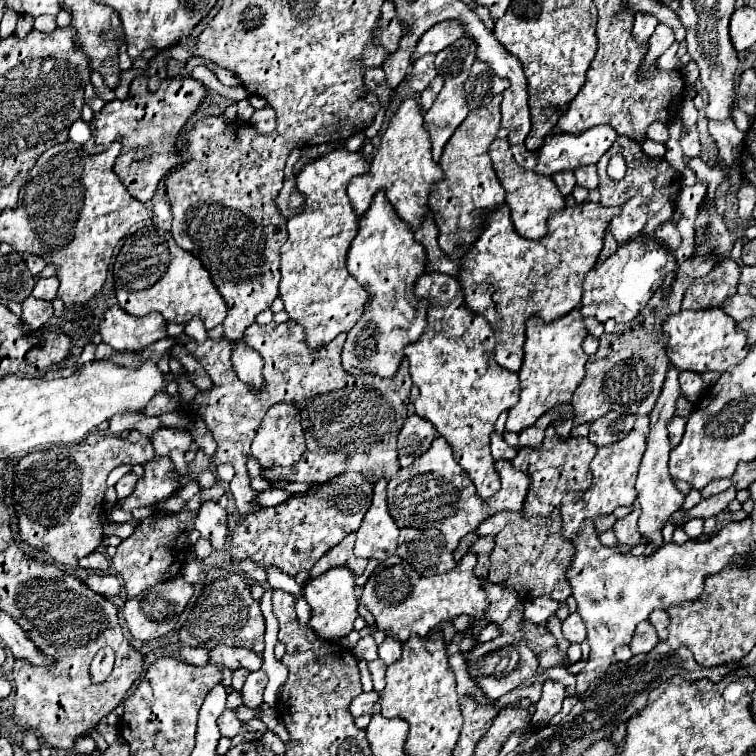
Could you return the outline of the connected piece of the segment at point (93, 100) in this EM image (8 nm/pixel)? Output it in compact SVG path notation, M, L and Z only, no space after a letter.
M88 83L86 85L86 91L84 91L84 99L86 99L86 103L92 107L92 111L94 113L98 113L98 111L102 111L102 107L104 107L104 101L94 93L94 89L92 89L92 83Z

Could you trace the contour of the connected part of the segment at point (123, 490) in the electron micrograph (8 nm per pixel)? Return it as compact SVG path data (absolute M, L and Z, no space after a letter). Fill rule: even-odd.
M126 473L126 475L124 475L118 483L116 483L116 493L118 493L118 499L128 497L128 495L134 491L137 481L138 477L134 475L134 473Z

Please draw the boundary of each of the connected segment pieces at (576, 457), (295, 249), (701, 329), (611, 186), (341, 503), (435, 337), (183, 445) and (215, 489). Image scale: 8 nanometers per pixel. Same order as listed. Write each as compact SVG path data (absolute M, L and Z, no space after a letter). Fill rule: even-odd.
M548 427L540 449L520 447L512 465L526 473L532 481L520 513L496 513L476 529L476 535L494 535L494 549L490 553L490 583L500 583L514 589L520 599L532 601L548 595L554 601L564 601L570 595L566 569L574 555L574 545L562 539L560 501L568 491L582 491L592 485L590 461L596 455L594 443L588 437L558 439L558 433Z
M336 149L306 163L302 173L296 177L296 191L304 195L304 205L300 213L296 213L286 221L288 241L280 249L280 257L282 257L280 297L284 301L284 309L290 315L290 319L304 327L306 345L310 349L320 349L326 343L330 343L338 333L350 331L354 323L360 319L364 305L368 301L368 293L364 291L364 287L358 285L358 281L346 271L346 251L358 231L358 217L354 213L354 207L350 205L346 187L352 177L364 175L368 169L370 169L370 163L360 153Z
M702 309L702 311L680 311L678 315L672 315L670 319L666 319L664 323L664 335L668 337L666 341L666 353L670 363L678 369L678 371L718 371L724 373L726 369L742 363L742 359L748 355L748 343L746 343L746 333L742 329L738 329L736 321L730 319L722 309Z
M618 137L614 141L614 145L602 155L602 159L598 161L598 175L600 175L600 203L602 205L620 205L622 211L620 215L616 215L614 221L610 221L610 231L614 235L614 239L622 245L626 241L630 241L632 237L638 235L648 235L652 239L658 239L666 245L666 249L674 251L680 245L680 235L676 225L670 221L672 219L672 211L676 207L676 197L680 191L680 183L682 183L682 175L672 169L664 159L650 159L646 155L642 155L642 149L636 141L630 141L628 137ZM620 153L628 165L626 177L622 181L612 181L606 173L606 165L610 161L612 155Z
M342 473L336 481L336 495L326 499L310 493L294 495L282 505L260 509L254 515L240 519L238 525L238 559L250 559L264 565L276 565L284 573L298 575L302 569L312 569L314 563L338 545L348 533L358 531L362 515L372 501L372 485L360 473Z
M420 275L414 285L414 295L426 299L428 309L428 331L404 351L410 361L412 383L420 389L414 409L450 443L456 461L474 481L478 495L484 499L492 497L500 489L500 477L490 455L490 433L498 415L518 403L518 375L494 361L494 331L484 317L472 315L466 309L460 283L452 275Z
M162 427L160 431L154 431L154 435L150 439L154 443L156 455L170 457L176 471L182 473L182 455L192 447L192 443L194 443L192 435L188 431L182 431L182 429Z
M216 481L212 487L202 487L200 489L200 503L204 503L204 501L218 501L222 495L224 495L224 487L222 487L222 483L220 481Z

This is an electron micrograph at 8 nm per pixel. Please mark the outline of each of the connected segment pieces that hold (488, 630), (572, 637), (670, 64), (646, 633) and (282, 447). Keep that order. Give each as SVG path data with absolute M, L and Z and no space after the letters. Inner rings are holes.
M490 623L490 625L486 625L486 627L480 627L480 631L478 631L478 643L484 643L484 641L490 641L490 639L494 639L494 637L498 637L500 635L500 627L498 625L494 625L494 623Z
M570 613L562 623L562 633L570 643L582 643L586 639L586 627L578 613Z
M674 41L674 43L666 49L666 53L664 53L662 57L658 57L656 67L664 69L664 71L668 71L668 69L678 69L678 67L680 67L680 59L676 57L676 51L678 51L678 43Z
M644 621L644 623L640 623L640 625L636 627L634 639L630 641L630 649L632 649L634 655L636 655L636 653L648 653L658 641L660 641L660 639L658 639L654 627L652 627L648 621Z
M278 403L268 409L268 413L266 413L264 421L260 423L260 429L256 431L256 437L252 441L252 457L260 463L262 469L292 467L294 463L298 463L298 459L306 451L304 431L300 427L300 421L302 421L302 417L300 417L298 407L294 407L290 403Z

